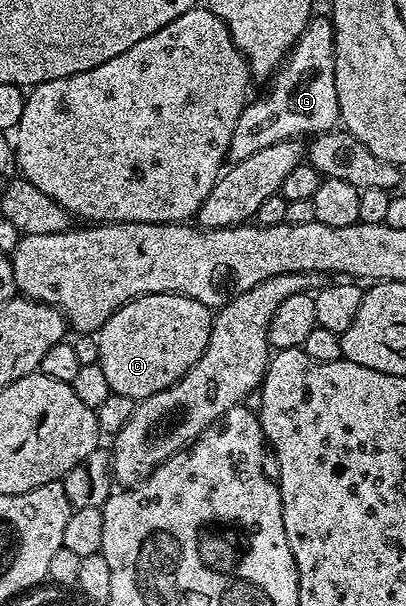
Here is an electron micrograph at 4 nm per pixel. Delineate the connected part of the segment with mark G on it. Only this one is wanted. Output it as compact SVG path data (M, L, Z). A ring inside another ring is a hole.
M328 18L310 19L266 87L269 88L265 95L246 102L239 121L235 121L227 156L230 164L251 157L251 153L259 153L259 149L279 145L279 141L314 137L338 126L341 110L333 84L333 24Z

